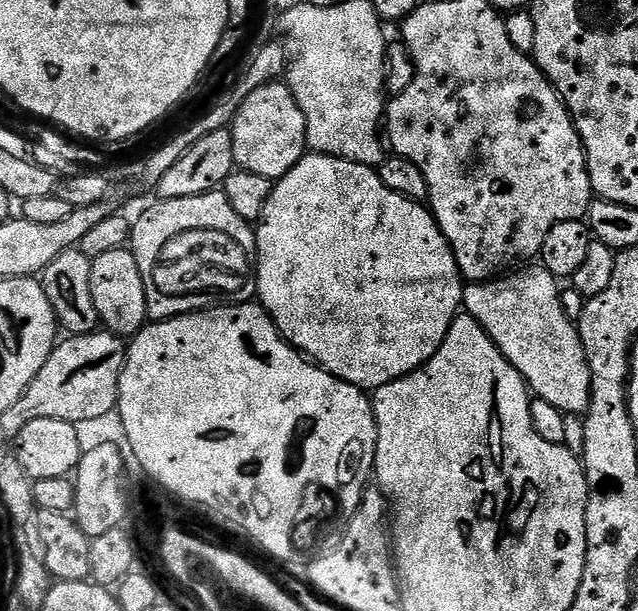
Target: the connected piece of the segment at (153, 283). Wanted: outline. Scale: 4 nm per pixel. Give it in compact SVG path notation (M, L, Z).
M216 190L197 194L189 198L173 198L172 200L159 200L155 205L147 206L135 224L131 225L131 239L129 247L131 253L137 258L137 266L141 269L141 278L145 282L145 298L147 299L147 314L152 321L171 320L175 316L184 316L187 312L202 312L205 306L214 305L216 302L230 302L233 304L246 304L256 299L259 290L259 247L255 241L256 229L252 221L241 218L233 206L229 206L229 198L222 192Z

